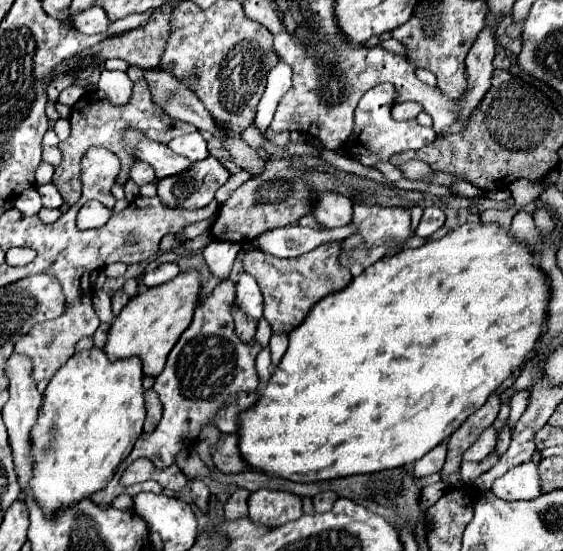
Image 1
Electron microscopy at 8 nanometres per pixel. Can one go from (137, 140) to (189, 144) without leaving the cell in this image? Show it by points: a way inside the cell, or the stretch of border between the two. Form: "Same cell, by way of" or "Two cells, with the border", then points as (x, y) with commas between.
Two cells, with the border (168, 144), (168, 147), (174, 153), (183, 155), (195, 162)

